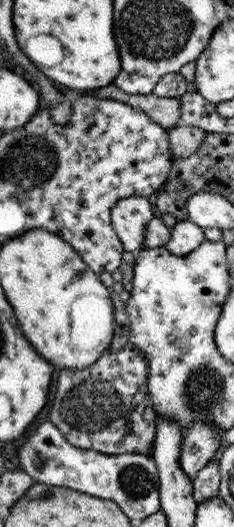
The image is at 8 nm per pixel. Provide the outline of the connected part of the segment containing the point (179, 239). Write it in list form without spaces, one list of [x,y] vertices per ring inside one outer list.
[[[190,220],[178,221],[171,229],[171,237],[164,249],[172,256],[184,257],[192,254],[204,241],[205,229],[197,227]]]

